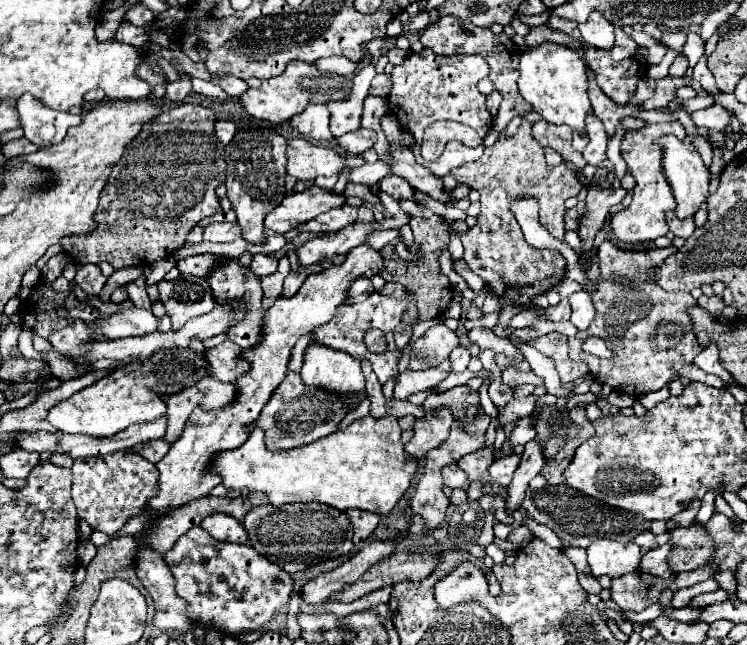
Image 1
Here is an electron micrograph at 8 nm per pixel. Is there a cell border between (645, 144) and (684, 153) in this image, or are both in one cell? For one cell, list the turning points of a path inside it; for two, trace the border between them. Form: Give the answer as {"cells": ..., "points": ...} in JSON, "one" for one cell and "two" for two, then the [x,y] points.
{"cells":"two","points":[[675,211],[677,206],[676,199],[663,169],[663,148],[659,145],[659,141],[664,136],[672,135],[676,136],[678,140],[685,142]]}

